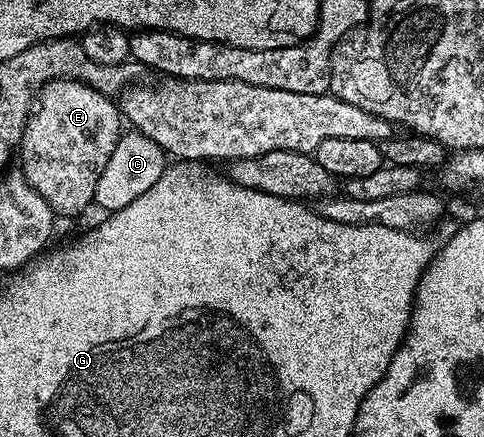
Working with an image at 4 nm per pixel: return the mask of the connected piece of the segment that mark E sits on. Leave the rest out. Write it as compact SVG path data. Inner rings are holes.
M70 76L48 80L38 91L18 146L17 163L23 179L44 198L56 215L79 214L87 205L90 207L94 203L97 180L101 172L105 172L105 164L109 164L109 156L113 156L113 148L121 133L121 110L111 102L114 101L94 86L76 82Z

